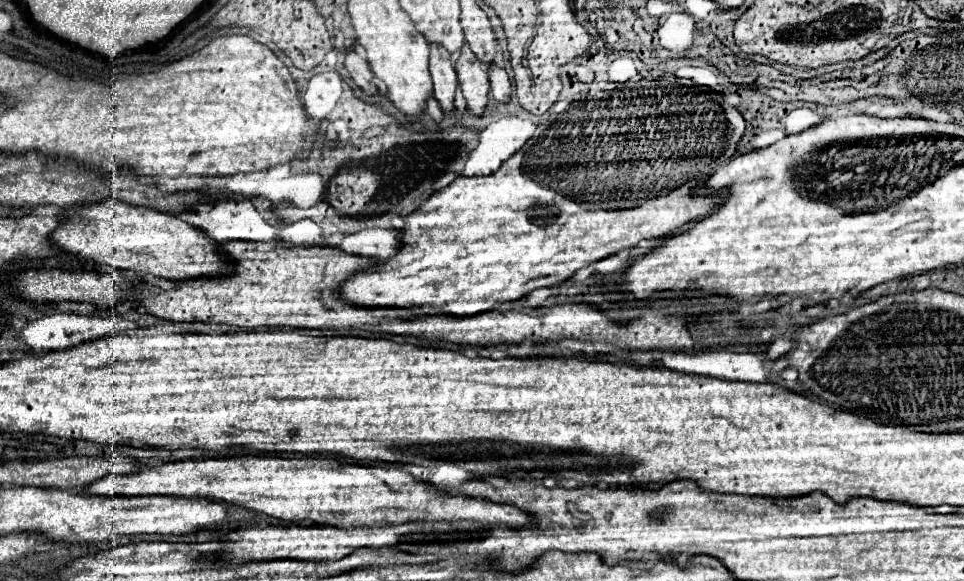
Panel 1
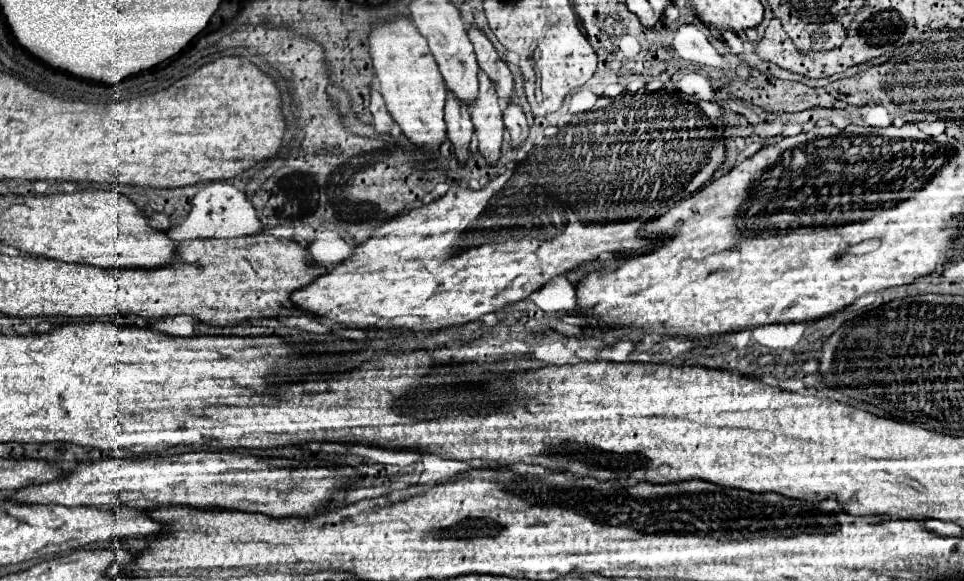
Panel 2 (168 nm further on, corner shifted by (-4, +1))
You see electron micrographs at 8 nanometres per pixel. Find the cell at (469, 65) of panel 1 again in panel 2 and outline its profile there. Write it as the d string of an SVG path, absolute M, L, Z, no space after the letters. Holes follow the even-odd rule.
M481 70L477 76L479 76L479 98L477 104L473 104L471 108L471 120L477 130L479 152L487 158L489 164L495 164L501 156L499 148L505 132L503 112L489 76L485 76L485 72Z

